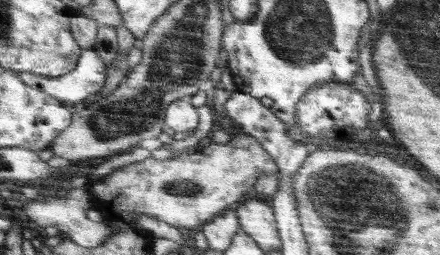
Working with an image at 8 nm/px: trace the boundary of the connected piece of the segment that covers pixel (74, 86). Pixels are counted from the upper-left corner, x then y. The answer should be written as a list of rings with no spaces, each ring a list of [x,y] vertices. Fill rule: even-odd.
[[[83,49],[78,68],[70,74],[50,77],[26,71],[19,75],[26,84],[45,90],[54,98],[61,100],[61,103],[70,102],[77,106],[92,94],[104,90],[108,80],[106,68],[106,63],[95,49]]]

